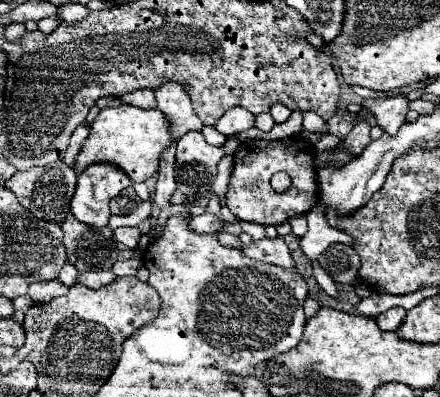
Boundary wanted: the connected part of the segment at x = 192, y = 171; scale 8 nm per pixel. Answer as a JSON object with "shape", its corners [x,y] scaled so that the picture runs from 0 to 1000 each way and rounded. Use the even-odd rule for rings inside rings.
{"shape":[[[423,332],[400,363],[400,458],[423,494],[464,489],[482,474],[495,433],[495,408],[509,393],[532,393],[541,353],[514,353],[505,368],[477,368],[459,332]]]}

